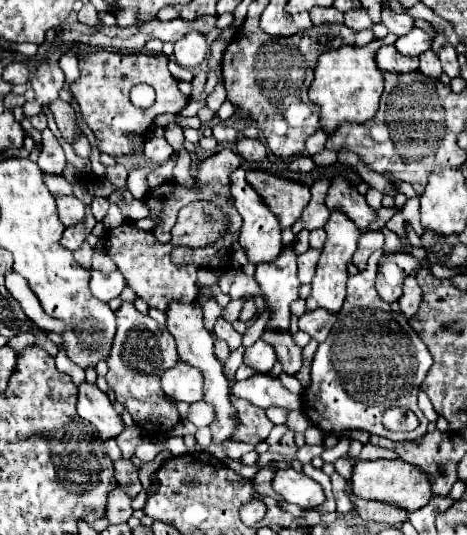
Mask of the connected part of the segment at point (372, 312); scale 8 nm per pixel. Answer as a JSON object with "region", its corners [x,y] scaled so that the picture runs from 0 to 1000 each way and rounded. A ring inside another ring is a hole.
{"region":[[[803,469],[790,480],[786,503],[756,518],[752,563],[734,566],[722,585],[722,604],[670,667],[666,708],[645,735],[645,761],[662,787],[696,809],[773,802],[837,824],[880,824],[914,809],[919,787],[893,757],[893,735],[927,671],[901,630],[876,611],[872,596],[842,581],[799,540],[812,480],[816,469]],[[837,761],[880,764],[897,783],[897,798],[876,809],[850,809],[820,798],[820,772]]]}

